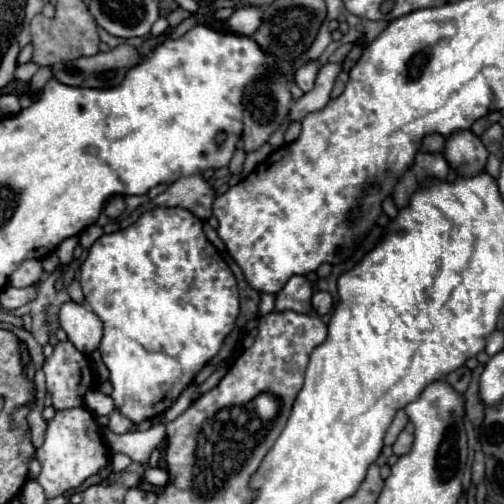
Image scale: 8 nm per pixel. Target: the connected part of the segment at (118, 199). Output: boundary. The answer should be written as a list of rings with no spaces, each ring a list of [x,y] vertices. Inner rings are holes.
[[[113,196],[113,198],[105,204],[105,214],[107,214],[109,218],[117,218],[119,214],[123,214],[125,208],[127,208],[127,204],[125,204],[123,196]]]

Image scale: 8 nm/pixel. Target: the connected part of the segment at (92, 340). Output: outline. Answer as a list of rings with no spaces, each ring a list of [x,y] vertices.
[[[67,302],[59,310],[59,324],[67,332],[69,342],[85,356],[91,356],[103,338],[103,322],[77,302]]]

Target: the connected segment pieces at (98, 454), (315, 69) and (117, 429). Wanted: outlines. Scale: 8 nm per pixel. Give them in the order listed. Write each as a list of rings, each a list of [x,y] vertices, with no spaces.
[[[87,408],[59,410],[53,420],[47,422],[45,442],[37,450],[37,460],[41,462],[41,472],[37,482],[43,486],[47,498],[65,494],[77,488],[89,476],[101,472],[109,464],[109,450],[101,436],[101,426],[97,418]]]
[[[309,60],[295,72],[295,82],[303,92],[309,92],[315,86],[315,76],[319,74],[321,66],[323,64],[319,60]]]
[[[113,410],[113,414],[109,416],[109,430],[115,432],[115,434],[123,434],[123,432],[129,432],[129,428],[133,426],[133,422],[129,422],[121,412]]]

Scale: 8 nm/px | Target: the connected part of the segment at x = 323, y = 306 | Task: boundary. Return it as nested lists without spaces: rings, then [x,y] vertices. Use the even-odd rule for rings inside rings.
[[[315,292],[315,294],[313,294],[313,308],[315,308],[315,312],[317,312],[319,316],[331,312],[331,308],[333,308],[333,298],[331,298],[331,294],[329,294],[329,292]]]

